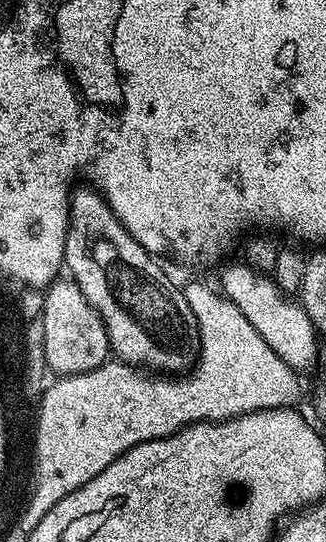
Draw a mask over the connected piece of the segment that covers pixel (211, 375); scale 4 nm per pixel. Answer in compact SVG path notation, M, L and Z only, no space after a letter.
M192 282L189 286L185 285L183 292L197 318L197 328L200 334L198 361L192 366L190 372L183 376L153 376L151 373L134 365L128 365L121 360L109 360L90 372L57 377L55 379L57 382L53 386L51 383L45 389L39 406L44 412L44 454L40 454L40 458L44 458L44 470L40 470L40 494L36 494L36 502L30 502L32 510L26 510L28 518L32 518L32 514L36 514L36 518L42 520L40 514L46 516L64 496L82 488L84 484L89 484L94 480L94 476L98 476L98 472L102 472L110 464L114 464L114 460L118 460L126 451L138 444L176 434L183 426L190 426L194 422L225 422L227 418L237 418L239 414L252 414L255 410L283 410L297 405L296 397L300 394L300 382L296 379L299 378L297 371L292 370L290 364L286 364L286 360L282 356L278 356L278 352L274 352L274 348L270 348L270 344L266 344L266 340L262 340L262 336L256 331L254 324L250 324L250 320L246 316L242 316L240 309L229 298L224 297L219 289L213 288L211 290L204 282Z

